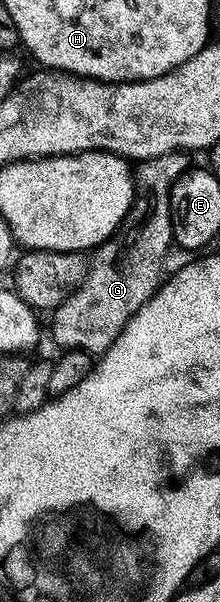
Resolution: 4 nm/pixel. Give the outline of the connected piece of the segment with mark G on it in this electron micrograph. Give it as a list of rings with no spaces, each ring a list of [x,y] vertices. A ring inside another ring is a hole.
[[[178,152],[136,163],[133,203],[125,218],[117,231],[92,251],[89,270],[81,285],[52,311],[53,323],[47,330],[53,333],[61,350],[82,350],[94,356],[104,354],[119,332],[123,332],[131,316],[156,294],[166,273],[165,257],[169,254],[169,245],[172,247],[175,242],[173,219],[169,216],[169,190],[190,169],[189,158],[188,153]]]

